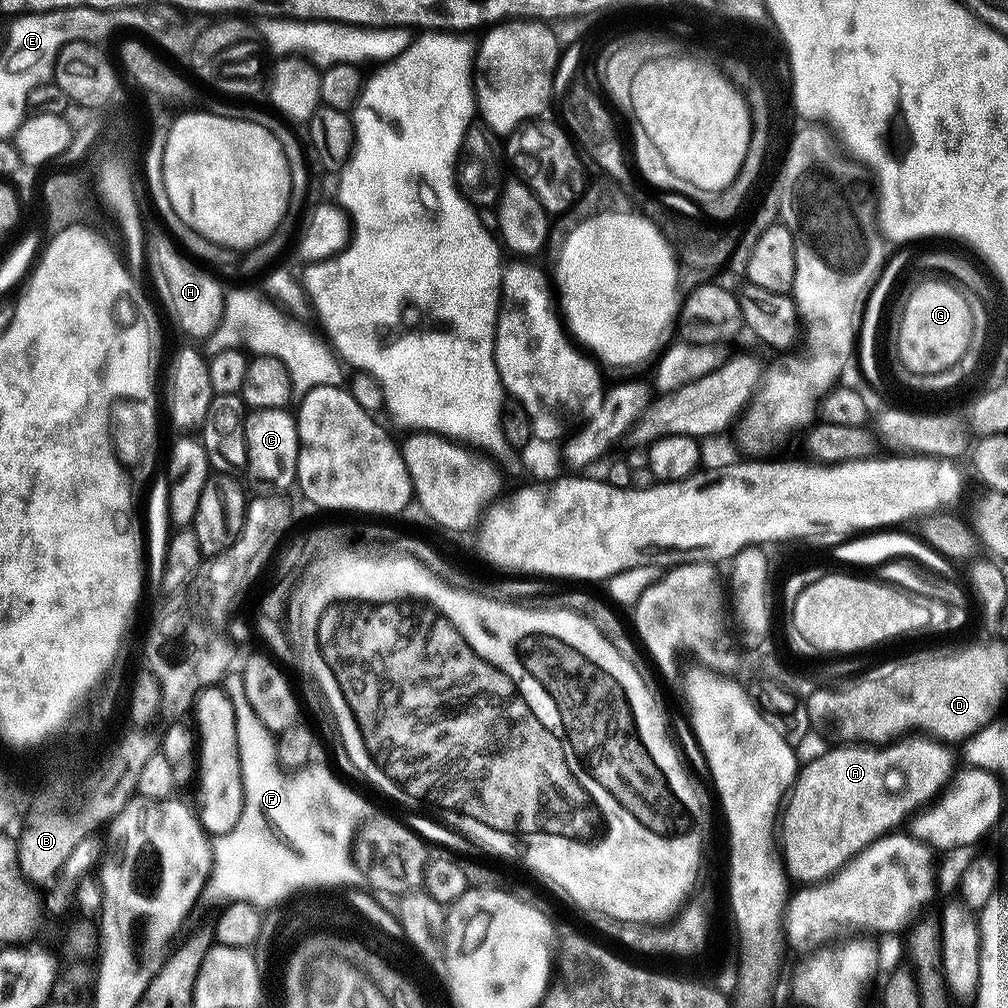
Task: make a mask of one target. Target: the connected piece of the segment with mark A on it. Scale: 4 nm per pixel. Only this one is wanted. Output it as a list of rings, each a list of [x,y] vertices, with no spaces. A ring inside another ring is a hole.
[[[912,734],[907,738],[901,738],[893,743],[883,746],[832,746],[832,749],[821,751],[809,764],[803,765],[796,773],[796,783],[792,785],[786,803],[782,808],[782,827],[779,829],[778,836],[784,839],[782,847],[783,864],[787,875],[793,880],[812,880],[808,882],[821,882],[831,876],[835,876],[852,857],[856,856],[864,847],[874,842],[880,836],[886,836],[893,830],[899,829],[904,816],[909,817],[916,809],[931,801],[945,787],[949,778],[953,775],[952,756],[947,752],[943,743],[937,742],[932,738],[925,738],[920,734]]]

